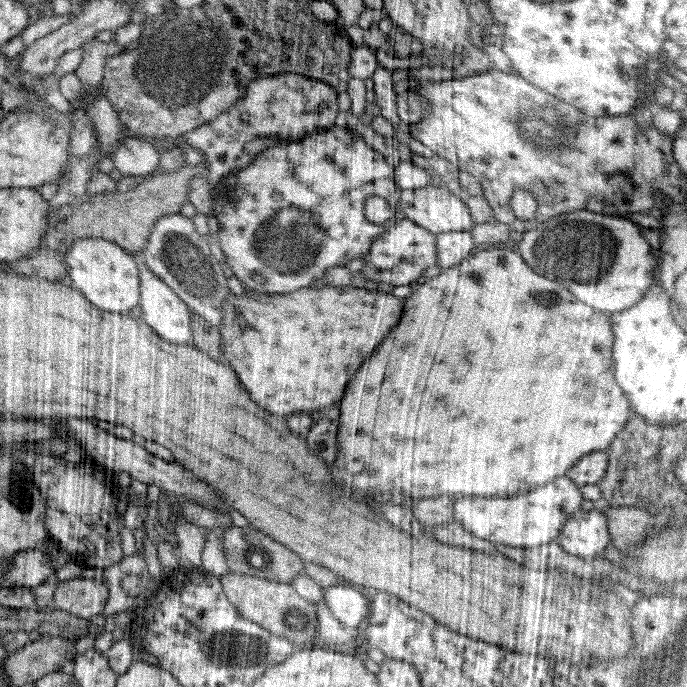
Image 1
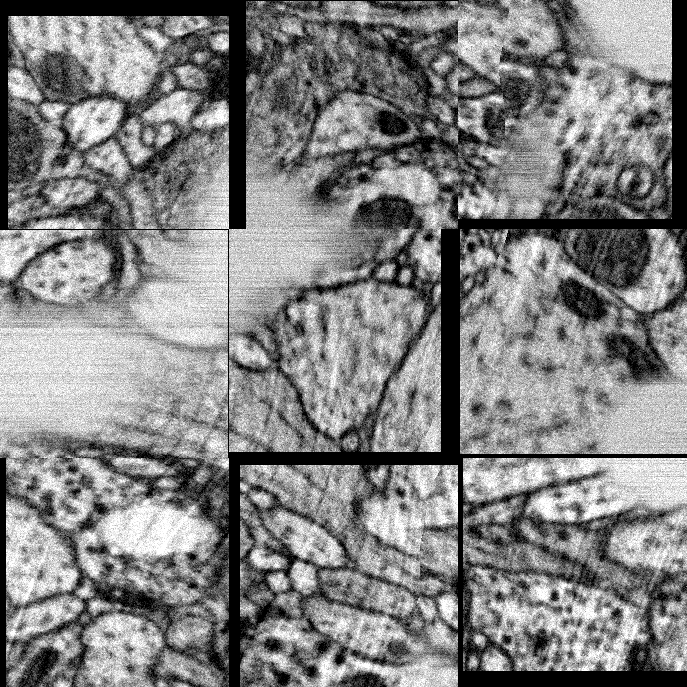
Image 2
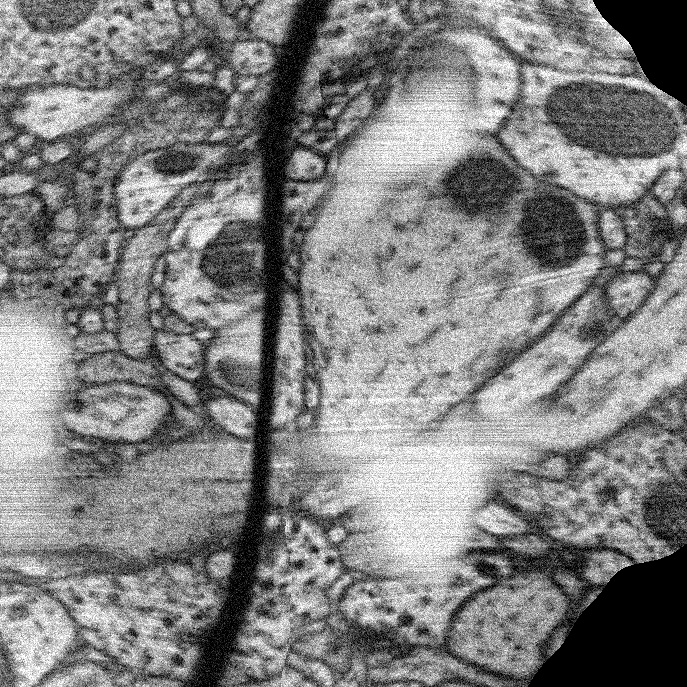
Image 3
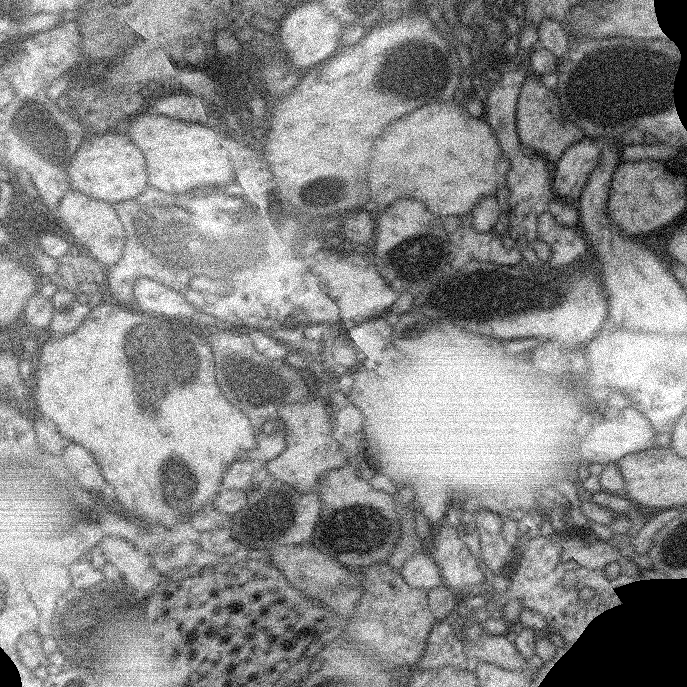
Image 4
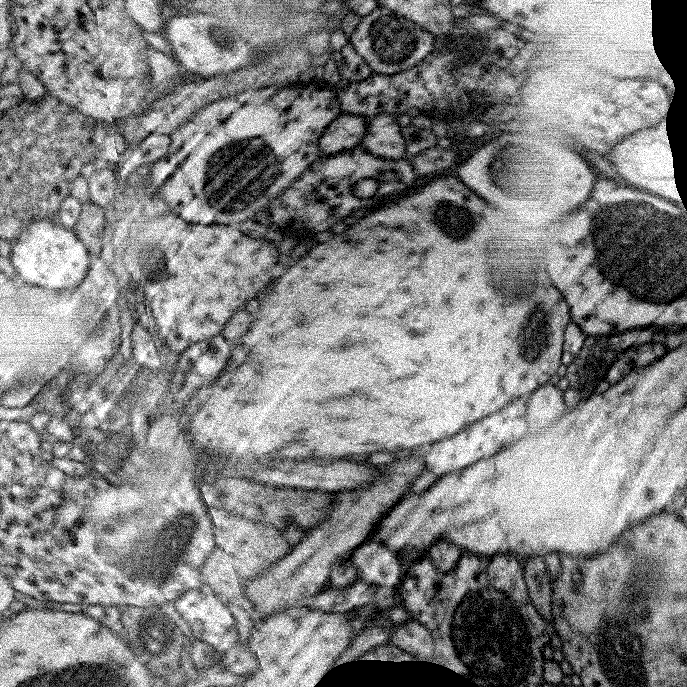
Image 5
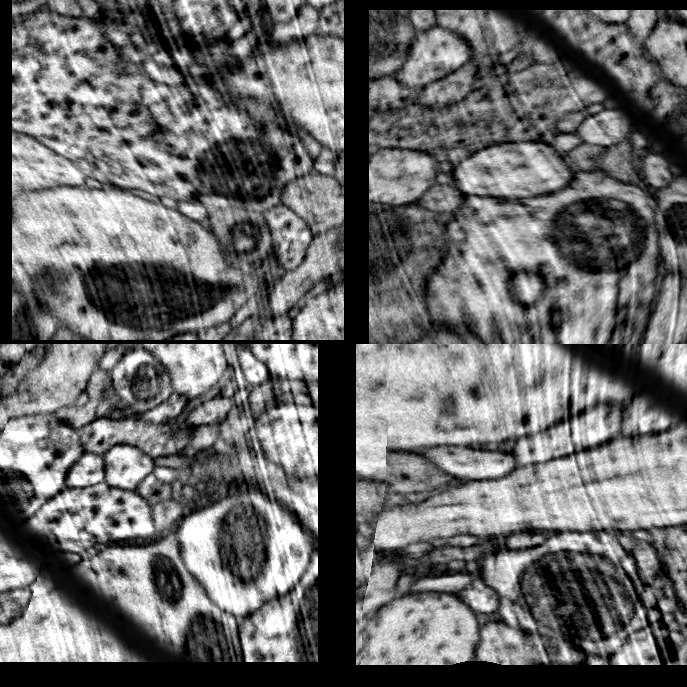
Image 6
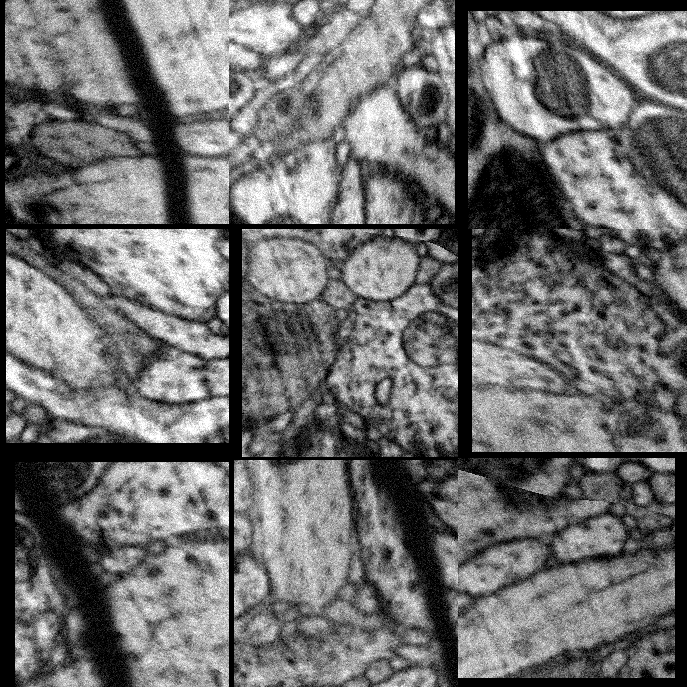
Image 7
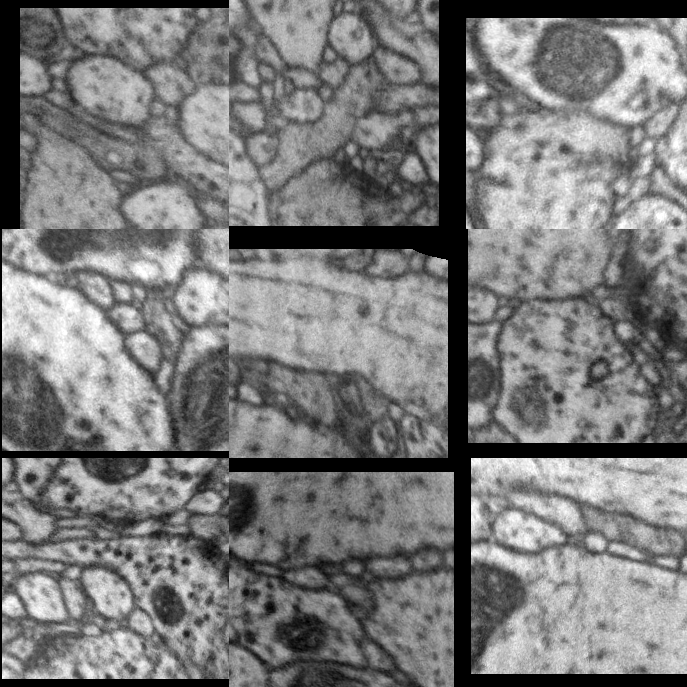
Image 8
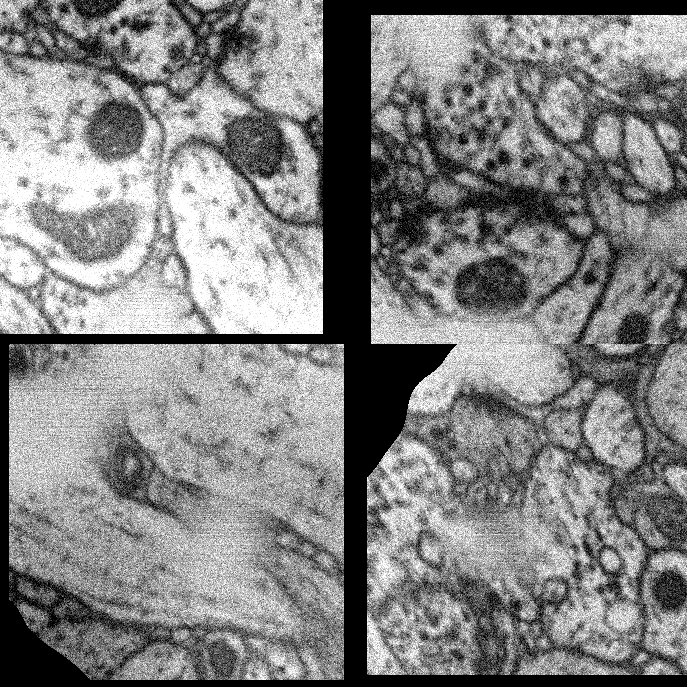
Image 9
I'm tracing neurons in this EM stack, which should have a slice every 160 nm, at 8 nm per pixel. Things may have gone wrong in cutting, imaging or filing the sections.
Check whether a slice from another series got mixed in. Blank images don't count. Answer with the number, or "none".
4

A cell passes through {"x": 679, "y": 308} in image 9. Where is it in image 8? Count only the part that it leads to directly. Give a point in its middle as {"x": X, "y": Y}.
{"x": 352, "y": 36}

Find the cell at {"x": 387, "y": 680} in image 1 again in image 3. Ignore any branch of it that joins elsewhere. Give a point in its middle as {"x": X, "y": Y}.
{"x": 606, "y": 566}

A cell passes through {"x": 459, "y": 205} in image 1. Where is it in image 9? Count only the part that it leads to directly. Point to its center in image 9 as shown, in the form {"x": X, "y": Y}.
{"x": 563, "y": 315}

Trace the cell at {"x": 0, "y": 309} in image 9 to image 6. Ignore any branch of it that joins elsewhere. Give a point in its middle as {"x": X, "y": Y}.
{"x": 474, "y": 465}

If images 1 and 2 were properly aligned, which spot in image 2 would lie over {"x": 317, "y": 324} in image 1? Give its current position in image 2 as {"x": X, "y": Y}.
{"x": 370, "y": 332}

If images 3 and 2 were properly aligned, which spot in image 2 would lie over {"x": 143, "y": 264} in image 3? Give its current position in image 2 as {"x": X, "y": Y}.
{"x": 309, "y": 182}

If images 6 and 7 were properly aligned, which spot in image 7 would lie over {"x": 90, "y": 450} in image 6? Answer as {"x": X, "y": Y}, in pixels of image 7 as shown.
{"x": 364, "y": 200}

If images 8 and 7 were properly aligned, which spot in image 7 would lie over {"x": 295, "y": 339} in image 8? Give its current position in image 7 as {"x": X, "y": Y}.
{"x": 100, "y": 181}

